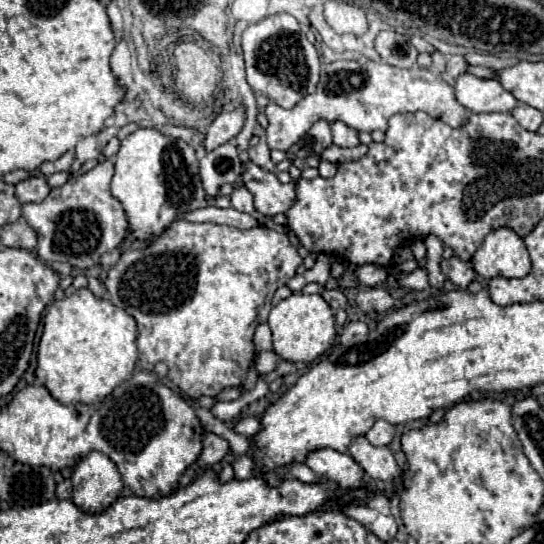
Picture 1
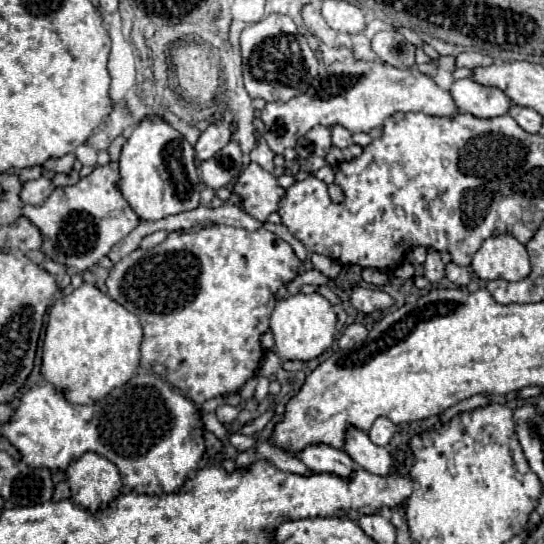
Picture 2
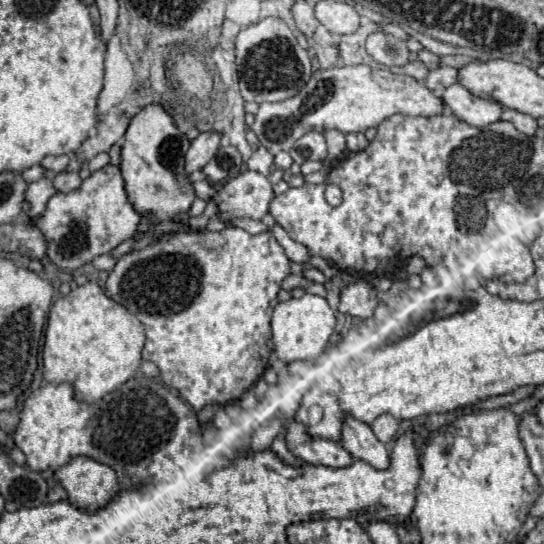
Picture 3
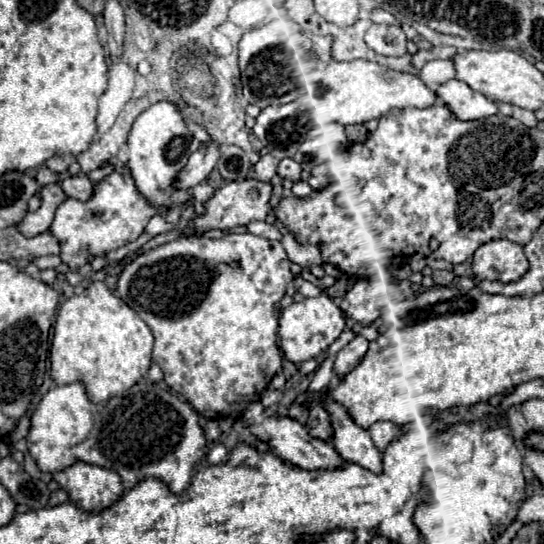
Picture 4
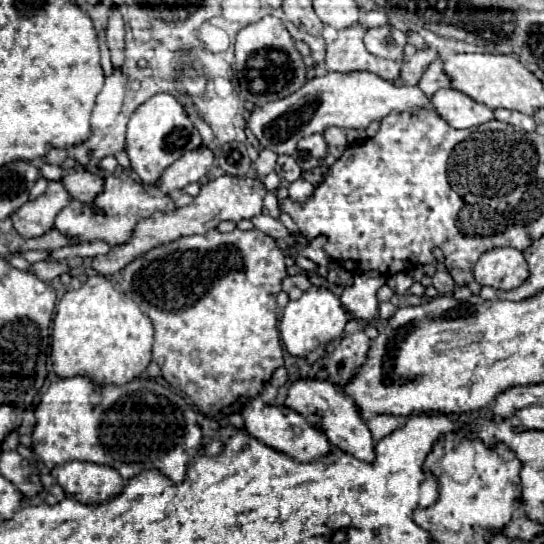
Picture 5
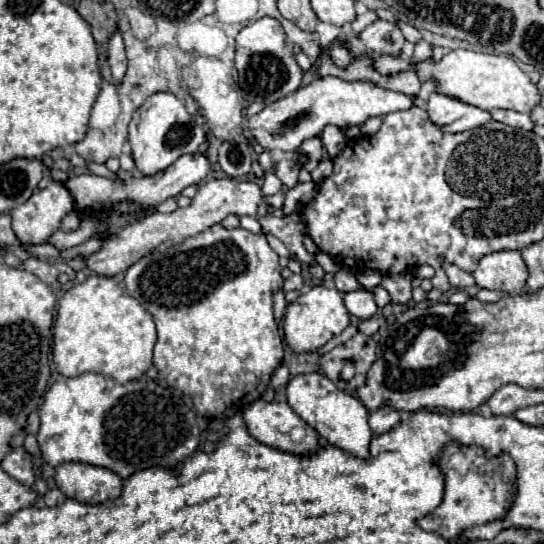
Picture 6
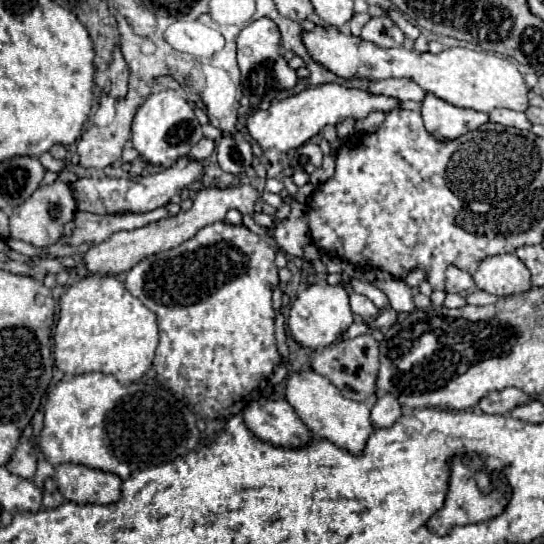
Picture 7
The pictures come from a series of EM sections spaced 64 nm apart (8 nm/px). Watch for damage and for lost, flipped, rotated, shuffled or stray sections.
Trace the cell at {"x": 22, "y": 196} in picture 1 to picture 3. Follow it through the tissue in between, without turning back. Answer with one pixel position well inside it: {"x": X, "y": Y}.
{"x": 38, "y": 195}

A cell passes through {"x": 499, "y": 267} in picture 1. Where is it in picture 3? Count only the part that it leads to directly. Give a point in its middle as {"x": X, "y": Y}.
{"x": 502, "y": 259}

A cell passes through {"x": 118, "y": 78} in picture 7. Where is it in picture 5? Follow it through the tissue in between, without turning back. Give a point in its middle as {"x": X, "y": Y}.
{"x": 116, "y": 26}

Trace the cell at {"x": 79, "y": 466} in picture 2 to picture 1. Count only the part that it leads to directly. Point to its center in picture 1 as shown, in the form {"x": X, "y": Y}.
{"x": 97, "y": 484}

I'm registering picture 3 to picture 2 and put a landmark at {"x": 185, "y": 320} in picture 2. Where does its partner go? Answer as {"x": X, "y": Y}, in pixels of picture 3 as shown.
{"x": 182, "y": 322}

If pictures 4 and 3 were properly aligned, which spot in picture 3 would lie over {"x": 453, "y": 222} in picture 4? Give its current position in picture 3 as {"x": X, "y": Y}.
{"x": 452, "y": 229}

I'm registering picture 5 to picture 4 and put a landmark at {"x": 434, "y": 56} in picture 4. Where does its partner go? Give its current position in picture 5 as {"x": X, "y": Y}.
{"x": 436, "y": 61}

